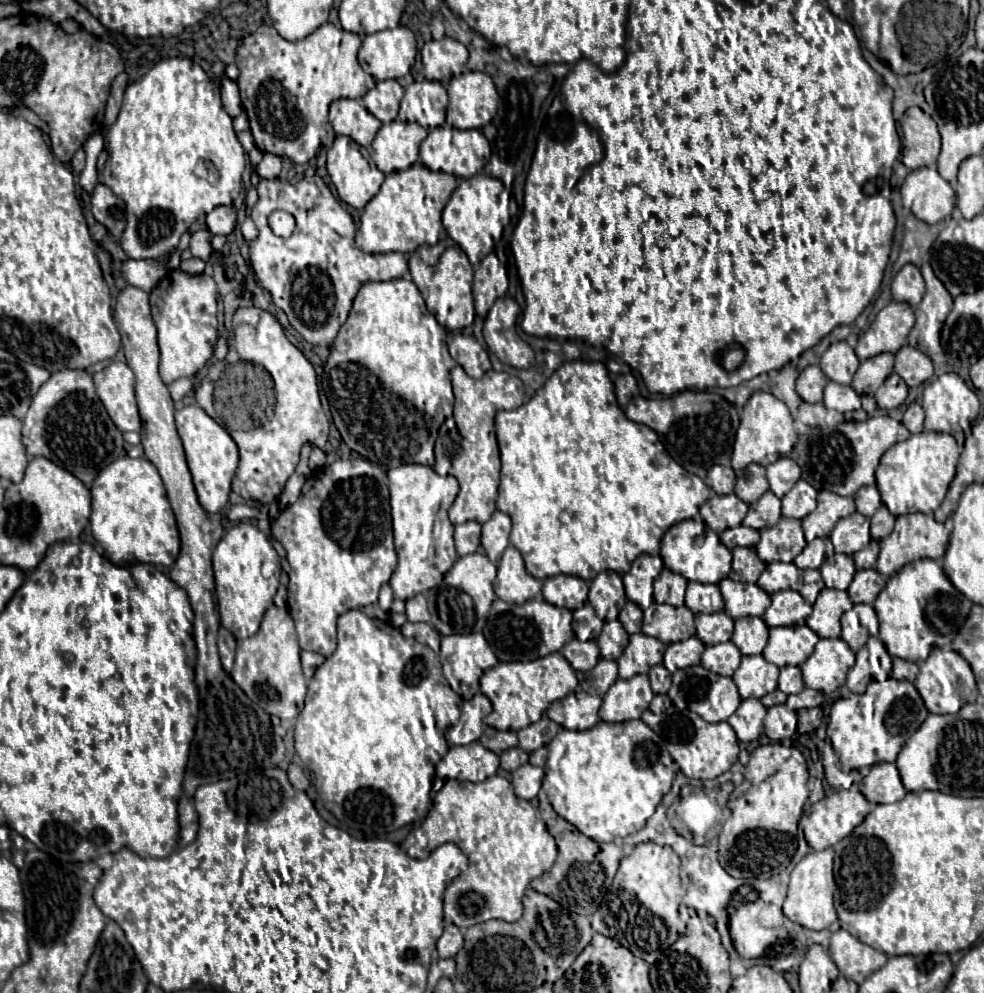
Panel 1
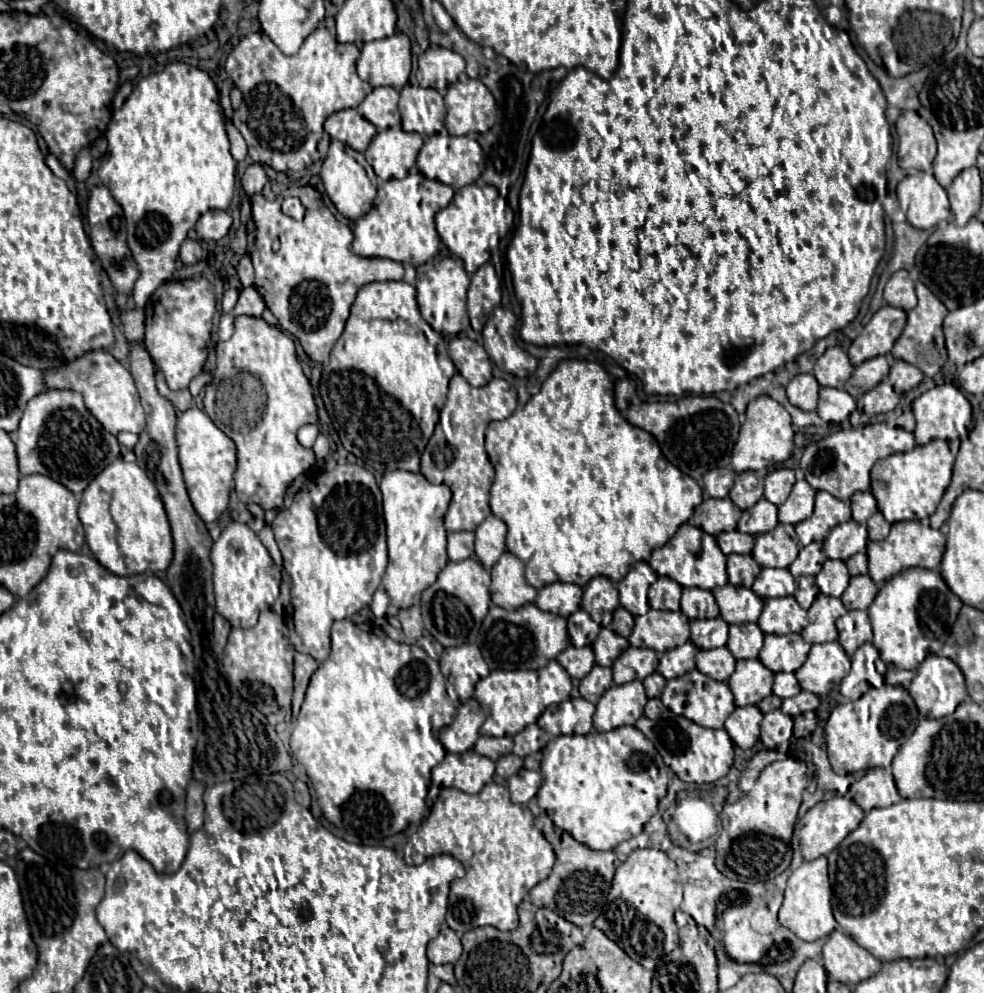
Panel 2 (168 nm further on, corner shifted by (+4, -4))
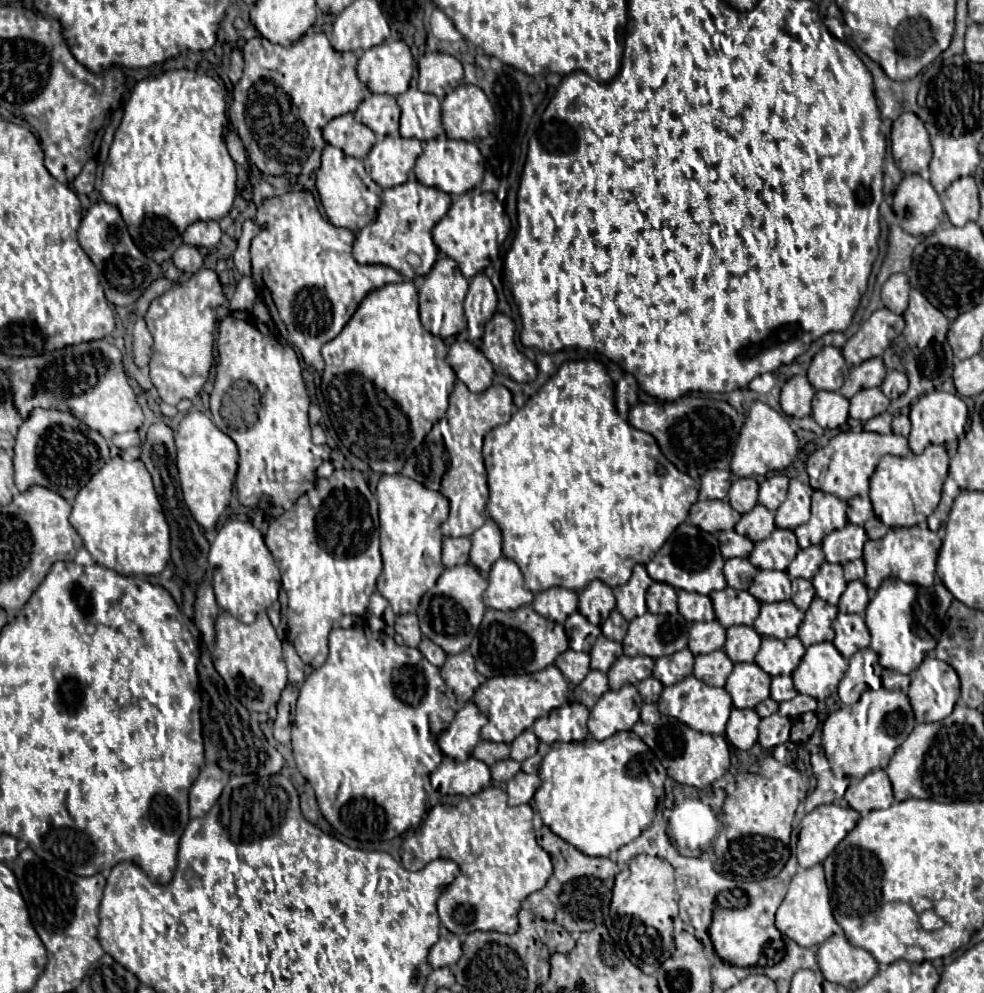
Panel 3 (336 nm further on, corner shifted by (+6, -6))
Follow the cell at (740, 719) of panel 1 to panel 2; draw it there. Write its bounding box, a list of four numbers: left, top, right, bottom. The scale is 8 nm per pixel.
[724,705,762,749]

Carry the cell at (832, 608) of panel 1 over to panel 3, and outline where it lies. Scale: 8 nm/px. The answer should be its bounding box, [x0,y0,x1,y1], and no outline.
[798,599,838,647]

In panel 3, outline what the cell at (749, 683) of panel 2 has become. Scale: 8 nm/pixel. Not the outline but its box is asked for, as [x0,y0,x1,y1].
[726,663,770,709]

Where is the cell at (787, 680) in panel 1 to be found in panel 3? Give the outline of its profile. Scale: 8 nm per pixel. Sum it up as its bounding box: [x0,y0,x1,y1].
[770,675,798,703]

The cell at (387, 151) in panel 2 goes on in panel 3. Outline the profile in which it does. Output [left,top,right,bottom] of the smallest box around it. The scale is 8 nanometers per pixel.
[364,137,422,187]

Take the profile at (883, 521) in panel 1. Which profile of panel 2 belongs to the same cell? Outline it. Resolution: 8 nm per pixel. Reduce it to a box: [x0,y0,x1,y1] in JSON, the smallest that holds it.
[868,513,890,541]

